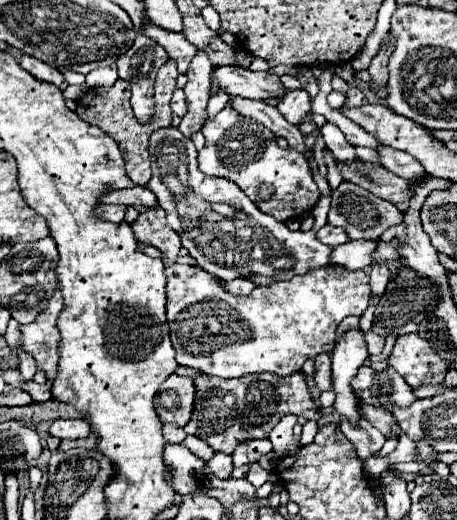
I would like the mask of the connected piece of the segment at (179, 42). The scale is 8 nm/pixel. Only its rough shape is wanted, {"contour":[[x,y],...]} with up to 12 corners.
{"contour":[[148,19],[138,31],[164,47],[186,73],[196,47],[182,33],[164,31]]}

